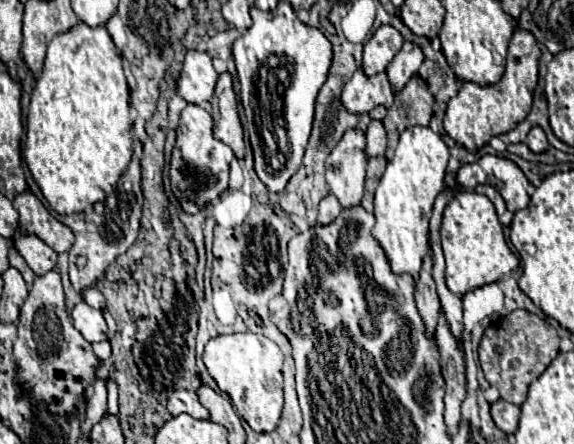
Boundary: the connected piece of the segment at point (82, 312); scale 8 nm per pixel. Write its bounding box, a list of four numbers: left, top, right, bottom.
[70,302,106,342]

